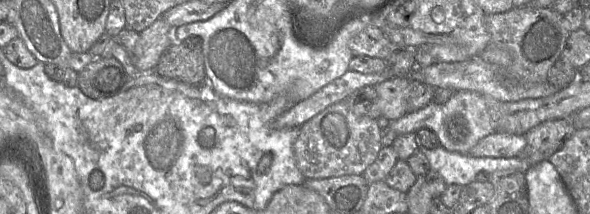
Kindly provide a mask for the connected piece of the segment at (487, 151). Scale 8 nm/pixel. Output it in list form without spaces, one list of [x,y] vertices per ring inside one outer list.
[[[493,133],[481,139],[468,154],[473,157],[519,157],[526,147],[525,134]]]

